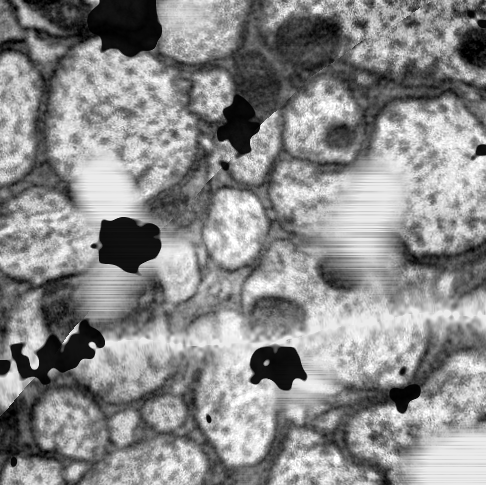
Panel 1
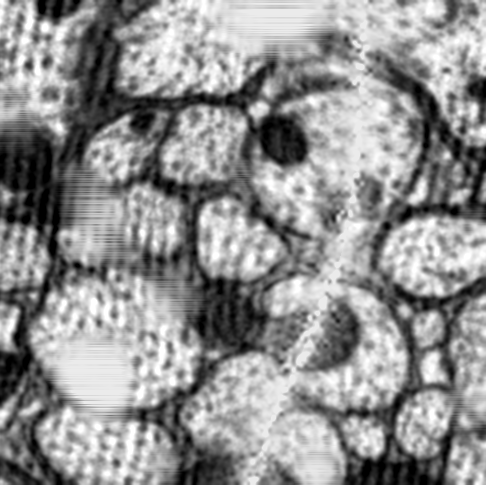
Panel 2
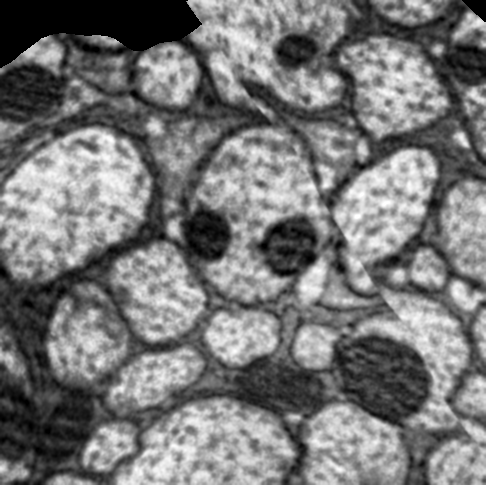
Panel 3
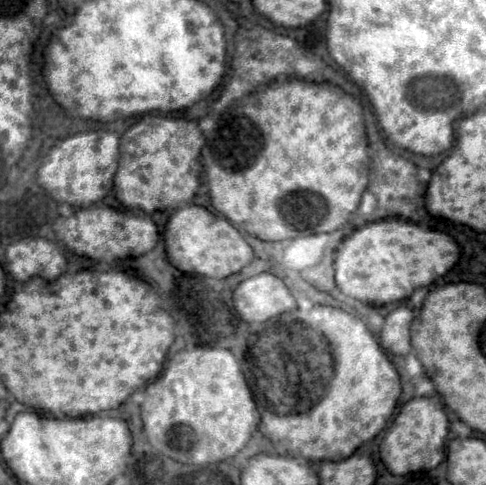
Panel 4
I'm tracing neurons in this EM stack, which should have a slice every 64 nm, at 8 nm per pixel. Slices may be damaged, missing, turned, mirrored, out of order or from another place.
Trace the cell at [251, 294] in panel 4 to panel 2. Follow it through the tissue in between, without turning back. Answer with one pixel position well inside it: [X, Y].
[294, 293]

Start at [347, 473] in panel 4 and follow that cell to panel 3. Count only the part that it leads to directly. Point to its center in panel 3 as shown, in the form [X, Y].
[482, 395]

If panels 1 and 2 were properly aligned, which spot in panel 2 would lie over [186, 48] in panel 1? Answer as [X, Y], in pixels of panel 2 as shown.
[37, 264]

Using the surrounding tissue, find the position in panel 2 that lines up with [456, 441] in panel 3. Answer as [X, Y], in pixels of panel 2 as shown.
[318, 418]

